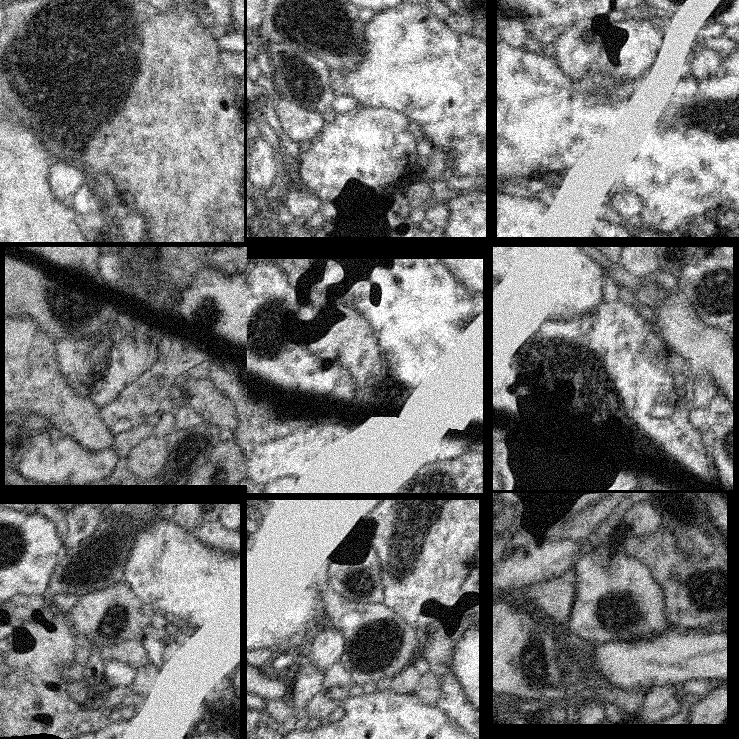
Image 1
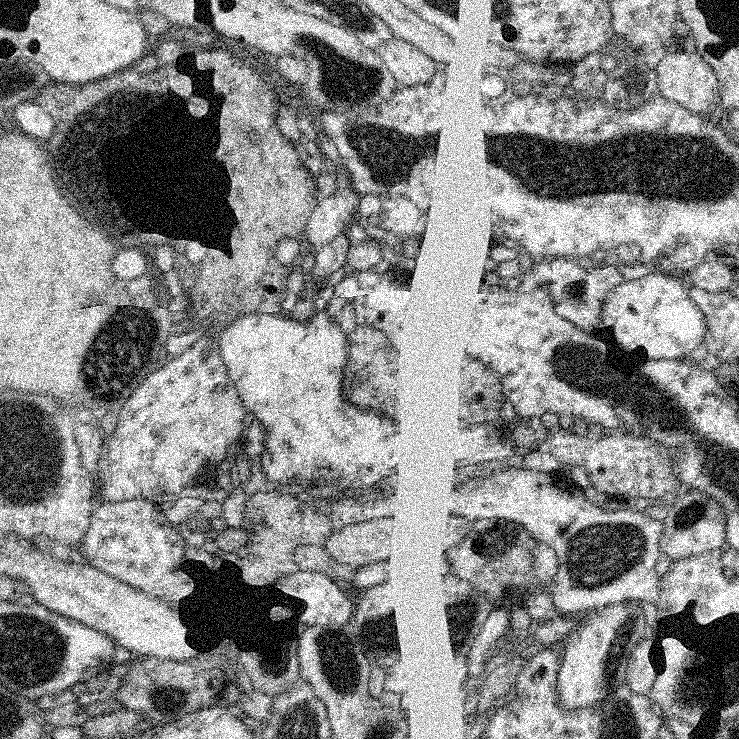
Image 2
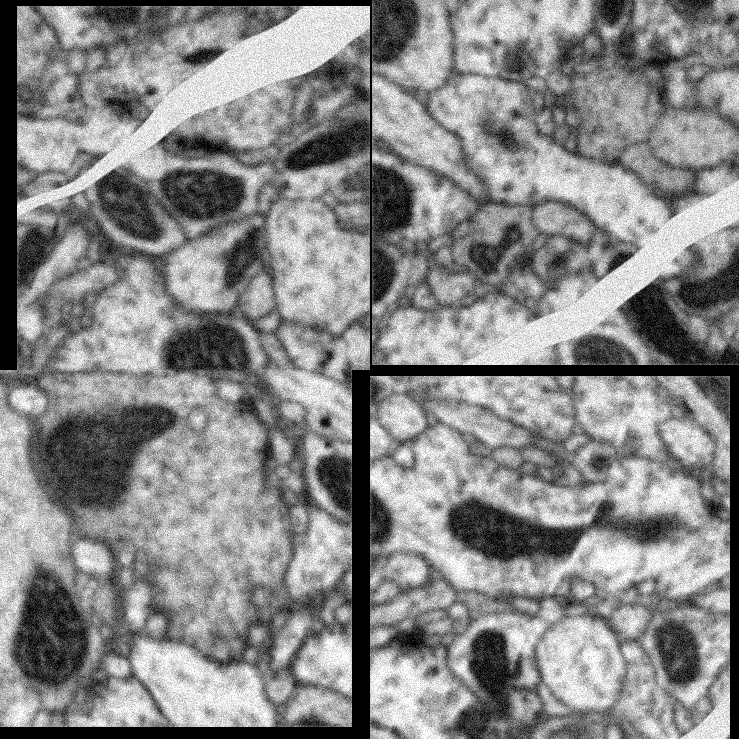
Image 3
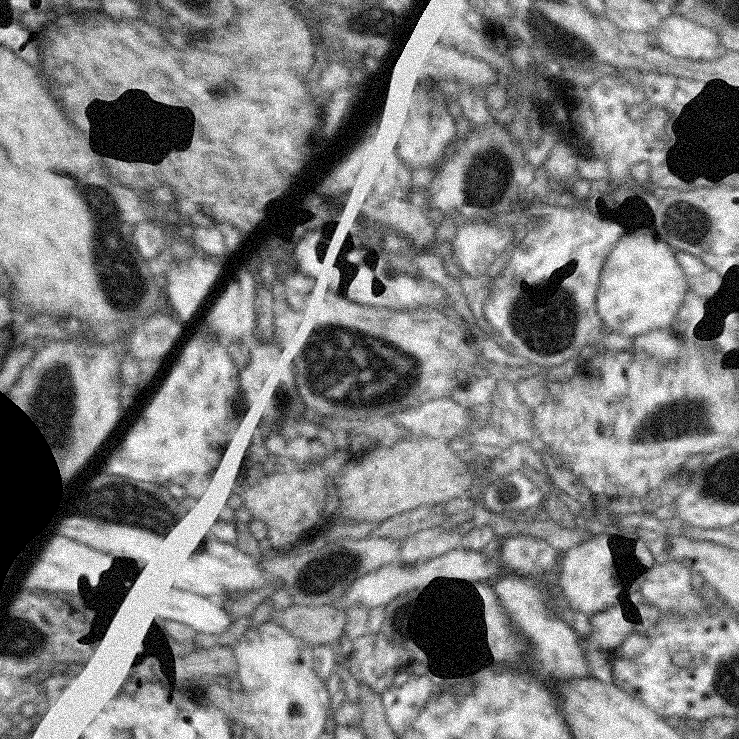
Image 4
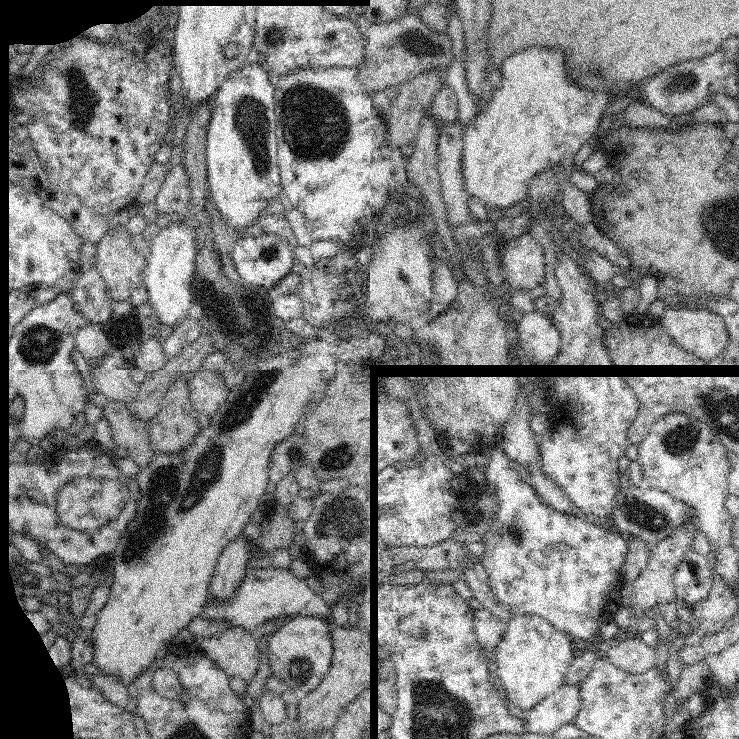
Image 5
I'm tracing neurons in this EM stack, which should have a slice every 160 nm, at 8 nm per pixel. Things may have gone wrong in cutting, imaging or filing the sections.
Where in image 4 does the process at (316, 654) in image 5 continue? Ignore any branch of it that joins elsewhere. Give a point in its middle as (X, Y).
(600, 573)

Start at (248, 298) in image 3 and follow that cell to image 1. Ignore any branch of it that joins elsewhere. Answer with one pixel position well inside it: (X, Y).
(558, 596)

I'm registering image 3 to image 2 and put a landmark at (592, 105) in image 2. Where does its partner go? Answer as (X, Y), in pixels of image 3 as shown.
(556, 485)

